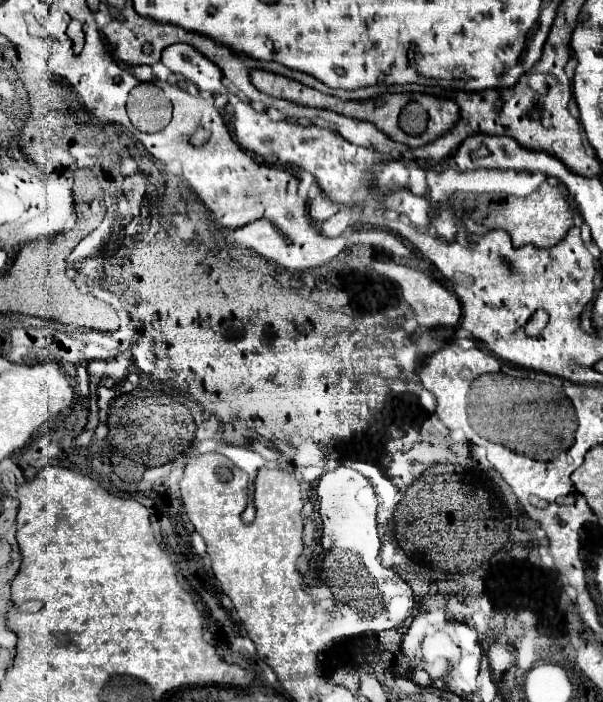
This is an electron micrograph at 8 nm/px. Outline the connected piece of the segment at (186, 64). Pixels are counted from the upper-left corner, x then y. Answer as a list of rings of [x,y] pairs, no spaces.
[[[174,43],[162,51],[162,63],[178,75],[190,79],[200,91],[226,93],[222,85],[222,71],[218,65],[210,63],[200,51],[188,47],[186,43]]]

